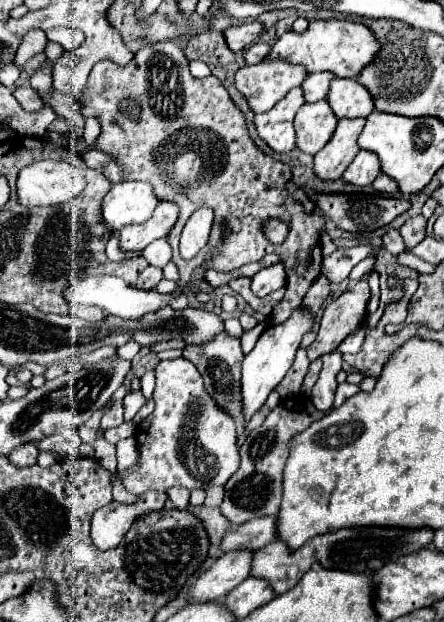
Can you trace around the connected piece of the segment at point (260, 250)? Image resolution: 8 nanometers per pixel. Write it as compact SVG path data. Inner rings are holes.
M158 43L158 51L152 47L142 47L134 59L120 67L110 61L100 61L92 73L90 73L90 83L86 89L86 97L82 101L82 115L84 117L98 117L102 125L102 133L96 139L96 149L102 149L106 153L112 153L116 161L108 163L102 173L112 181L146 181L154 187L154 193L162 201L174 201L180 207L180 217L172 231L168 233L168 241L174 249L172 261L178 265L178 259L182 259L178 251L178 239L182 233L184 223L188 217L200 209L200 207L210 207L214 209L214 229L212 229L212 243L218 243L218 233L220 233L220 223L226 221L230 223L230 237L224 243L224 251L212 261L210 267L218 271L232 271L236 267L242 267L252 261L260 261L266 253L278 253L284 259L286 273L288 273L288 283L286 283L286 295L284 299L276 305L272 311L272 321L270 325L282 323L290 317L290 313L300 307L302 297L306 295L308 287L312 281L320 275L320 265L322 265L322 255L318 253L318 229L324 227L324 219L316 213L304 213L302 205L294 201L290 195L284 191L284 183L290 181L290 167L286 163L276 161L274 157L266 155L250 137L244 113L234 105L230 99L228 91L218 83L214 75L210 79L194 79L188 71L188 59L182 53L182 49L176 43ZM126 97L132 97L142 105L142 115L140 121L130 121L120 113L118 103ZM268 219L280 219L286 221L290 231L286 237L286 245L274 245L268 241L264 233L264 223Z

